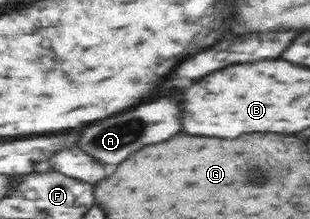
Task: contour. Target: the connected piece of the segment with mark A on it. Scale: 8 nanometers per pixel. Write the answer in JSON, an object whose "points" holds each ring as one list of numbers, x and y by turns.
{"points":[[167,101,143,103,127,113,101,119,101,121,97,121,97,125,83,129,77,145,101,165,117,165,123,159,127,159,129,153,141,149,143,145,159,143,159,141,175,135,179,131,177,115,179,115,179,107,175,103,167,103]]}

